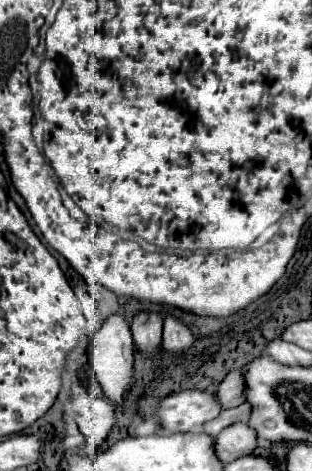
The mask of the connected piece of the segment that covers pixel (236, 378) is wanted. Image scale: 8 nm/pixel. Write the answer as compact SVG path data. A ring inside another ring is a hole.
M244 368L228 372L224 382L216 390L216 398L222 402L224 408L240 406L246 400L246 382L244 382Z

